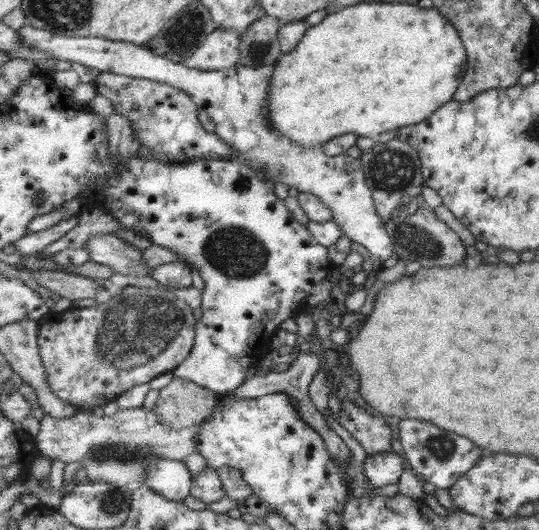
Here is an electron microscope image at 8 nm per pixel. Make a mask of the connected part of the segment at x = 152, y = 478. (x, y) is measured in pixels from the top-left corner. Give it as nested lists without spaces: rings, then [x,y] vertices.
[[[160,459],[148,469],[145,484],[163,498],[184,501],[191,496],[193,482],[194,475],[184,461]]]

